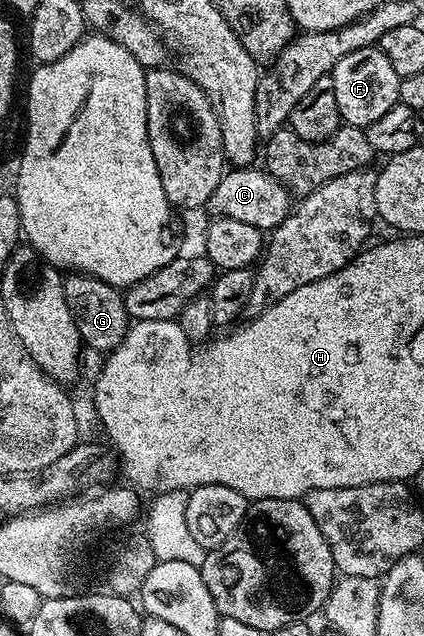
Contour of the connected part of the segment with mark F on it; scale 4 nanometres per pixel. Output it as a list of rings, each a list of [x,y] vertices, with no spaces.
[[[380,45],[359,48],[355,52],[347,52],[339,64],[335,64],[332,72],[335,84],[335,101],[339,103],[339,116],[346,126],[362,128],[375,124],[379,116],[391,112],[391,108],[401,101],[399,88],[401,78],[391,68],[387,56],[383,56]]]

